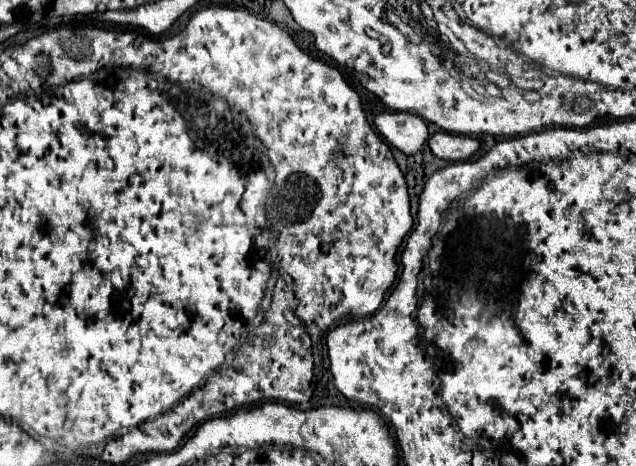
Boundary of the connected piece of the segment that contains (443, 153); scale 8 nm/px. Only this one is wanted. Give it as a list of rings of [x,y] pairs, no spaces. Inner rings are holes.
[[[436,132],[428,138],[428,148],[432,150],[432,154],[444,160],[466,160],[476,154],[478,146],[478,140],[448,132]]]

